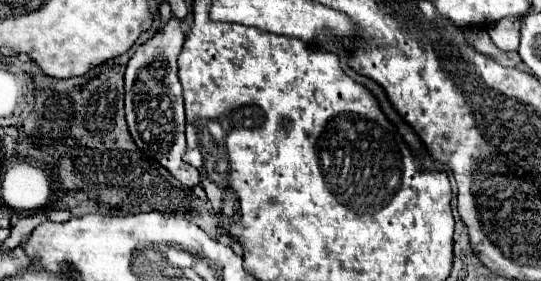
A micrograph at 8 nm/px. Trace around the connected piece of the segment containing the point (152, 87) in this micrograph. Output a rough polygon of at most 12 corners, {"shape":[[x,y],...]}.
{"shape":[[184,20],[138,46],[126,68],[126,122],[146,156],[184,186],[178,54]]}

